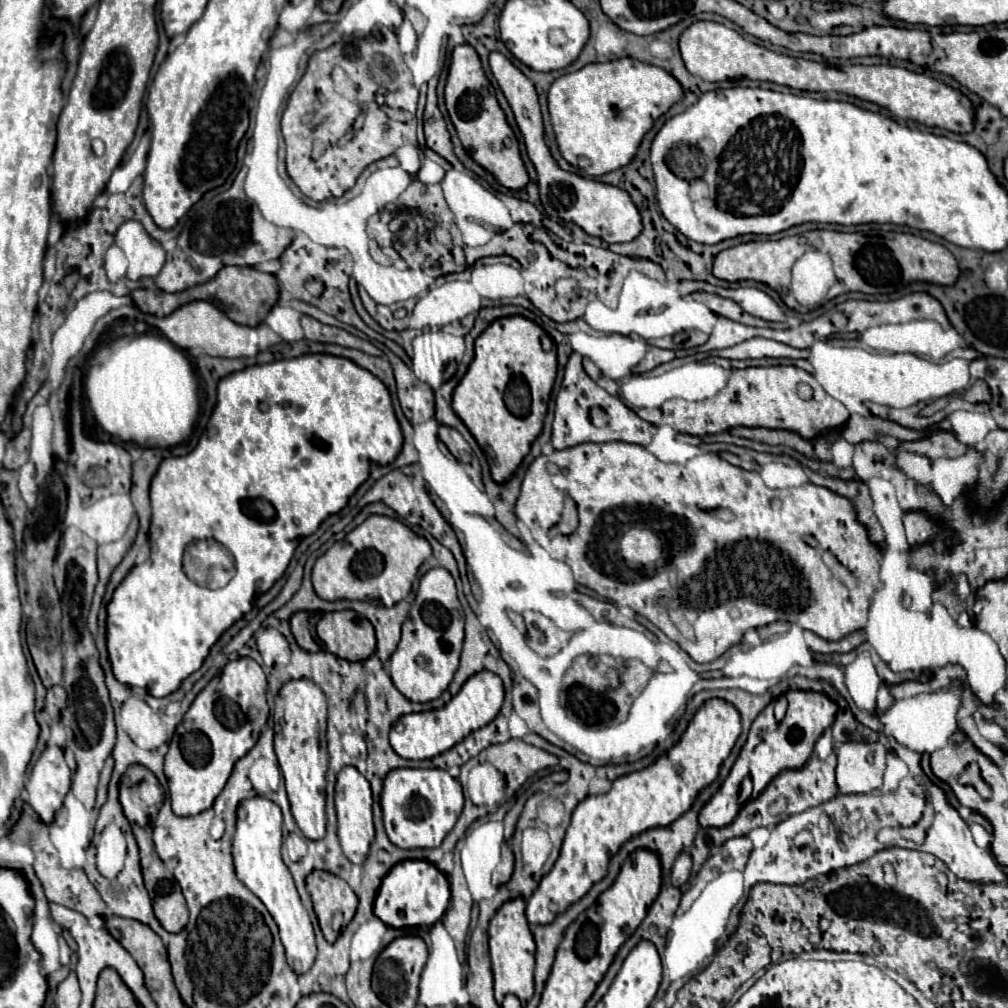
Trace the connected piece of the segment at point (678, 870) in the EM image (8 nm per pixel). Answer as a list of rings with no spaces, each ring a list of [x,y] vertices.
[[[680,853],[674,867],[672,867],[672,873],[670,873],[670,881],[672,885],[684,885],[690,877],[690,869],[692,869],[692,859],[690,855],[686,853]]]

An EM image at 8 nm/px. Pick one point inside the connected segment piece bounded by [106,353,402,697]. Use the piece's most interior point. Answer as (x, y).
(288, 443)

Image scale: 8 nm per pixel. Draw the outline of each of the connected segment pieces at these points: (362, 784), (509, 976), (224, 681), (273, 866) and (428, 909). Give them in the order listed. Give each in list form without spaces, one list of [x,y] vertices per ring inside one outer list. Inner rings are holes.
[[[342,767],[342,771],[336,777],[336,813],[338,813],[338,839],[342,845],[344,855],[356,863],[362,865],[370,843],[374,841],[374,823],[372,823],[372,791],[370,783],[358,769],[354,767]]]
[[[516,897],[506,901],[500,909],[498,915],[490,921],[488,928],[488,949],[491,960],[492,973],[494,973],[494,991],[498,1003],[502,1003],[504,995],[514,993],[526,1005],[526,1001],[534,993],[534,953],[536,953],[536,943],[532,937],[532,931],[526,921],[524,913],[524,899]]]
[[[240,657],[226,663],[222,673],[196,695],[184,717],[190,729],[182,729],[180,725],[164,763],[174,815],[198,815],[212,807],[228,781],[234,763],[256,745],[260,729],[266,725],[266,687],[268,683],[262,667],[250,657]],[[250,709],[254,709],[256,715],[248,715]]]
[[[260,795],[242,801],[238,805],[238,821],[236,821],[235,830],[234,841],[232,841],[235,873],[238,879],[266,905],[266,909],[278,923],[280,939],[284,943],[286,959],[292,971],[306,973],[316,959],[316,941],[314,941],[310,917],[294,887],[294,879],[290,877],[290,871],[286,869],[280,855],[280,845],[282,845],[280,807],[274,801]]]
[[[406,859],[400,861],[390,873],[382,879],[380,891],[376,895],[374,913],[382,919],[388,927],[420,927],[420,925],[434,925],[442,919],[450,903],[450,885],[442,871],[436,869],[434,863],[424,859]]]

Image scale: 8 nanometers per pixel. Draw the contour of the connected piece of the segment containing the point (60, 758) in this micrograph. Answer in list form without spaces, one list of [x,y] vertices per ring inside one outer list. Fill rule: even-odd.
[[[56,745],[46,747],[36,761],[26,783],[28,801],[42,821],[50,823],[62,807],[70,789],[70,767],[64,761],[64,751]]]

